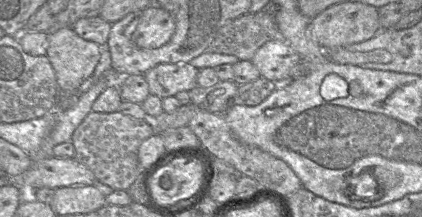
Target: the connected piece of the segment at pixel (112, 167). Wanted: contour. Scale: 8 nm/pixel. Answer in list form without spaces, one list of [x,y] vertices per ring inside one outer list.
[[[91,111],[72,135],[75,157],[88,167],[96,179],[114,190],[126,190],[140,175],[138,149],[140,144],[156,133],[153,121],[149,118],[136,119],[119,111],[100,113]]]

